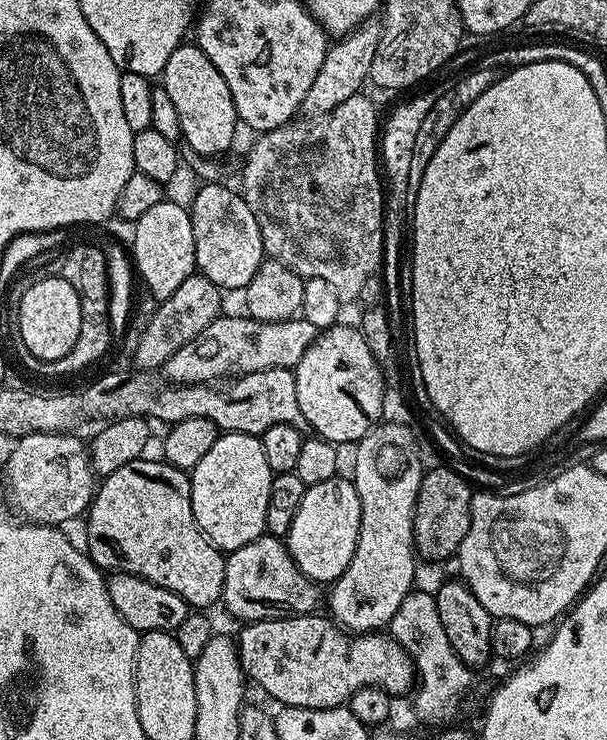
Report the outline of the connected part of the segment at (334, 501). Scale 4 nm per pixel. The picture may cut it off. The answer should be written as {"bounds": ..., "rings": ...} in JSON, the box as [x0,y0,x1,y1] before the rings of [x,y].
{"bounds":[286,474,362,585],"rings":[[[337,474],[334,478],[326,478],[326,482],[307,485],[302,498],[302,506],[298,506],[298,514],[294,514],[294,526],[290,526],[286,537],[288,553],[291,554],[298,570],[306,574],[306,578],[310,578],[313,584],[331,585],[344,573],[346,566],[350,566],[350,558],[354,558],[361,522],[362,502],[358,498],[355,484],[347,475]]]}

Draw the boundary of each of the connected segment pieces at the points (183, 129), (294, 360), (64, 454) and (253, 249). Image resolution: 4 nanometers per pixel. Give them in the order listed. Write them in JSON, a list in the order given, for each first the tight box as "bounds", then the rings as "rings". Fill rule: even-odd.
[{"bounds":[162,42,238,156],"rings":[[[185,42],[170,54],[162,73],[162,87],[170,94],[174,110],[178,110],[180,135],[200,156],[220,156],[232,144],[238,129],[238,117],[230,86],[218,74],[214,62],[202,54],[195,43]]]},{"bounds":[162,314,318,385],"rings":[[[221,314],[214,322],[210,322],[210,326],[206,326],[206,330],[202,330],[202,334],[198,334],[198,338],[190,338],[190,342],[186,342],[178,354],[170,354],[162,369],[163,379],[170,384],[211,385],[237,374],[245,376],[271,368],[295,369],[317,335],[318,329],[302,318],[280,320],[275,324],[253,320],[244,314]]]},{"bounds":[4,431,98,526],"rings":[[[67,431],[31,432],[13,444],[16,445],[4,464],[11,507],[18,512],[20,508],[19,515],[34,524],[65,526],[79,516],[81,519],[98,487],[98,477],[88,457],[88,444]]]},{"bounds":[190,184,266,290],"rings":[[[204,184],[196,192],[196,197],[190,203],[192,213],[192,226],[194,228],[194,258],[196,259],[196,272],[199,275],[210,278],[222,290],[236,288],[243,290],[258,274],[258,266],[266,258],[262,234],[258,230],[258,222],[250,210],[250,206],[244,201],[239,191],[227,188],[224,184]]]}]

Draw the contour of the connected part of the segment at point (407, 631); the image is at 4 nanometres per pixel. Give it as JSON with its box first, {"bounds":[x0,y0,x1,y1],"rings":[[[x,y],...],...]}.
{"bounds":[390,590,473,720],"rings":[[[413,590],[398,606],[390,625],[392,639],[401,641],[405,650],[412,653],[412,663],[416,666],[418,683],[414,688],[416,696],[416,716],[420,720],[438,720],[453,712],[460,702],[460,695],[472,684],[473,669],[467,668],[450,646],[446,630],[438,618],[436,598],[431,591]]]}

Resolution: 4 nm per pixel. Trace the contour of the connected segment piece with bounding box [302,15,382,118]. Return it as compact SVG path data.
M379 15L370 16L368 19L355 28L354 31L348 33L347 36L341 36L329 47L326 58L322 62L321 68L318 70L314 82L310 86L310 90L306 94L302 108L309 117L315 118L326 114L338 106L341 102L346 102L346 98L354 98L361 91L360 88L370 80L370 66L374 66L374 54L378 54L378 42L382 38L382 20Z

